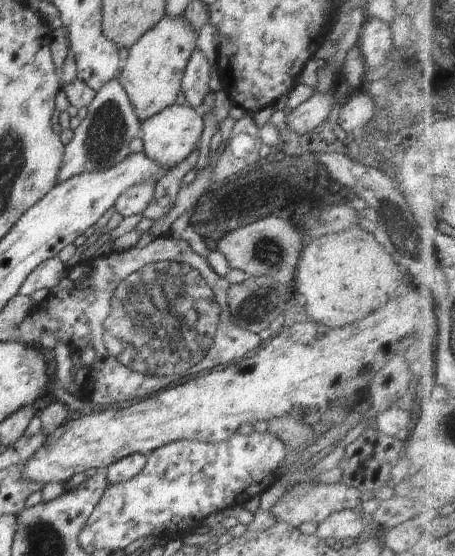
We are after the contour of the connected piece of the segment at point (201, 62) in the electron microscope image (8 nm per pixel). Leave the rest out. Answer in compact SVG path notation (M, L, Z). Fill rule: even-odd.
M197 48L189 59L181 83L181 92L194 110L199 110L204 98L210 92L211 70L212 66L206 56Z

